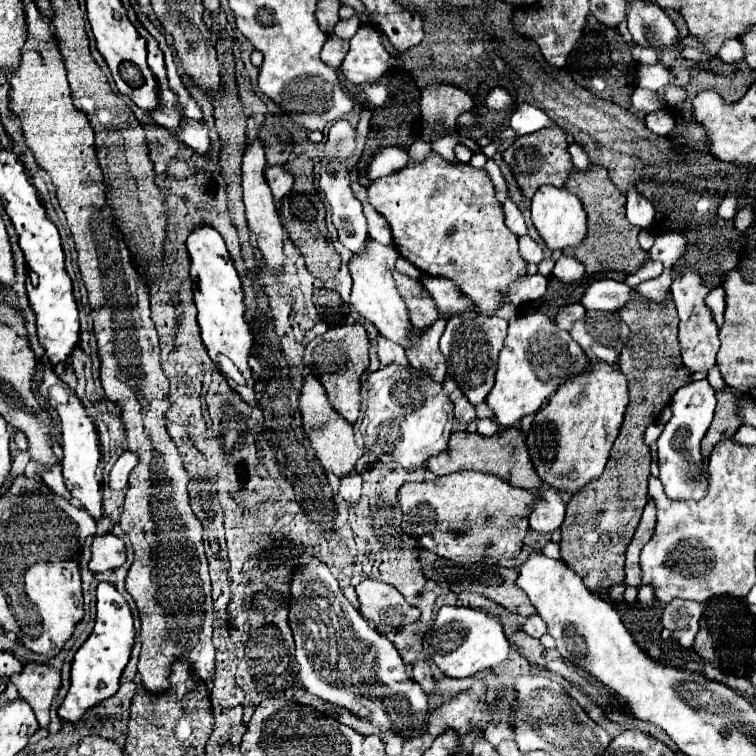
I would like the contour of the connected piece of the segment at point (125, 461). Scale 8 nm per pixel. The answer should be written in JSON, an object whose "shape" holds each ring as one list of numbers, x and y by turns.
{"shape":[[125,451,117,459,117,463,113,465,113,469,109,473,109,489,113,493,123,493,127,489,127,477,135,465,137,465,137,455,131,451]]}

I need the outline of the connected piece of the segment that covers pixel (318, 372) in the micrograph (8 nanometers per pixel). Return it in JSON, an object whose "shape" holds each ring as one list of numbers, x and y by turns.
{"shape":[[343,325,343,327,333,327,327,333,315,337,303,353,303,363,311,369,311,373,317,377,317,381,323,385,329,403,333,409,345,417,349,423,357,421,359,415,359,381,363,371,369,365,369,341,367,333,361,325]]}

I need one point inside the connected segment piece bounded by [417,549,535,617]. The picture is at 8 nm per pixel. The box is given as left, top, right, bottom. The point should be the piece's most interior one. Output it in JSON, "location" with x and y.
{"location":[488,579]}

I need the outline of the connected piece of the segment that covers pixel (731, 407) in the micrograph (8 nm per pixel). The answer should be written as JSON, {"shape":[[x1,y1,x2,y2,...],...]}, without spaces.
{"shape":[[727,387,725,391,717,393,717,409,715,409,715,419,713,425,709,427,707,435,703,437,701,443,701,453,707,459,713,451,713,447,723,441,731,439,735,431,739,429,741,421,737,421,737,409,735,409,735,393]]}

